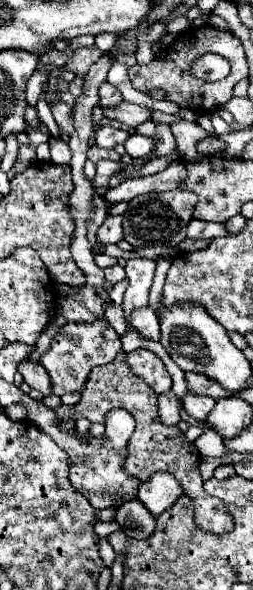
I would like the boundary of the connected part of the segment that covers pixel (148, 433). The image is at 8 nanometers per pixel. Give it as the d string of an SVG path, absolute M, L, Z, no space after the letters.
M121 351L111 363L93 369L85 389L81 391L81 401L77 405L59 405L55 409L55 415L61 421L65 421L65 419L77 421L77 419L85 417L89 423L103 423L105 413L115 407L127 409L137 421L137 427L127 443L127 457L123 461L123 471L137 477L141 483L149 481L153 477L153 473L157 473L157 471L171 473L181 483L185 495L189 495L195 501L195 523L201 529L211 531L211 533L231 531L233 519L227 513L225 505L217 497L211 497L203 491L203 479L199 475L197 447L185 439L185 435L179 431L179 427L167 427L167 425L159 423L157 393L149 391L149 387L141 381L141 377L137 377L133 371L129 371L125 351Z

